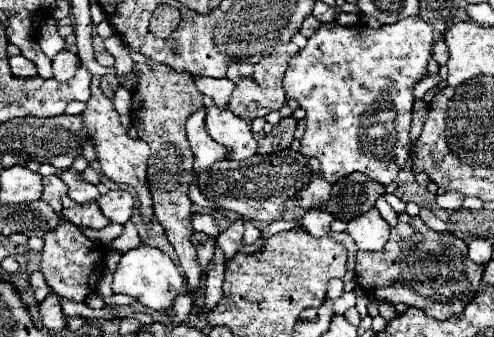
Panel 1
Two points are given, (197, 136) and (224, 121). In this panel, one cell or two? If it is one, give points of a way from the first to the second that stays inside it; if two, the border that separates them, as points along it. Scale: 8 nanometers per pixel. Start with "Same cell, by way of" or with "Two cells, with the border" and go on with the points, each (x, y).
Two cells, with the border (203, 107), (207, 108), (205, 123), (208, 134), (212, 137), (212, 140), (227, 148), (225, 159)

